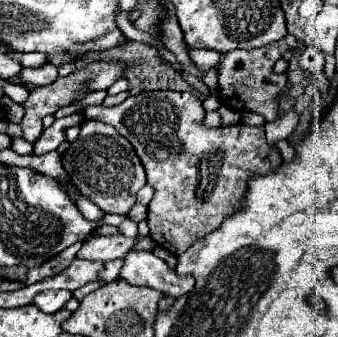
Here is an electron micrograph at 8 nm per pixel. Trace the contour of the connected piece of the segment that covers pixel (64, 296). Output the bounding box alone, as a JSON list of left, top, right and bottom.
[33,290,71,314]

